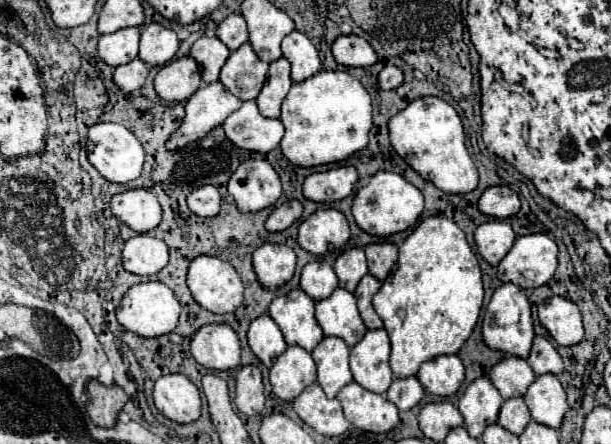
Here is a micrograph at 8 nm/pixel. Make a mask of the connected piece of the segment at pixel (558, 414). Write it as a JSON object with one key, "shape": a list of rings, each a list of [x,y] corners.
{"shape":[[[555,374],[537,376],[537,380],[529,386],[523,398],[535,422],[545,424],[549,428],[561,426],[569,404],[567,404],[567,394]]]}

